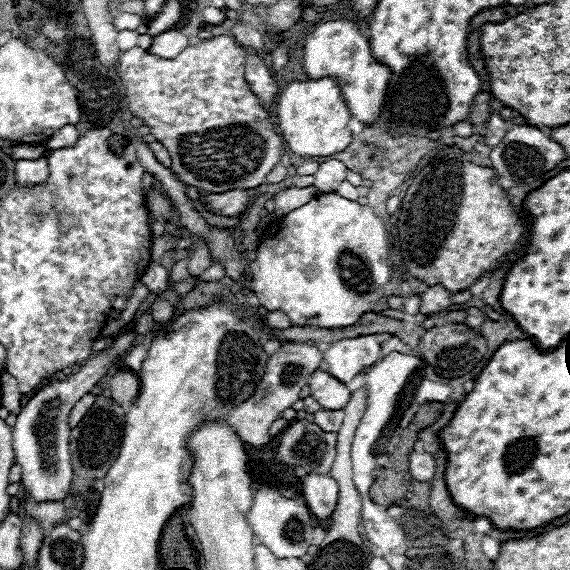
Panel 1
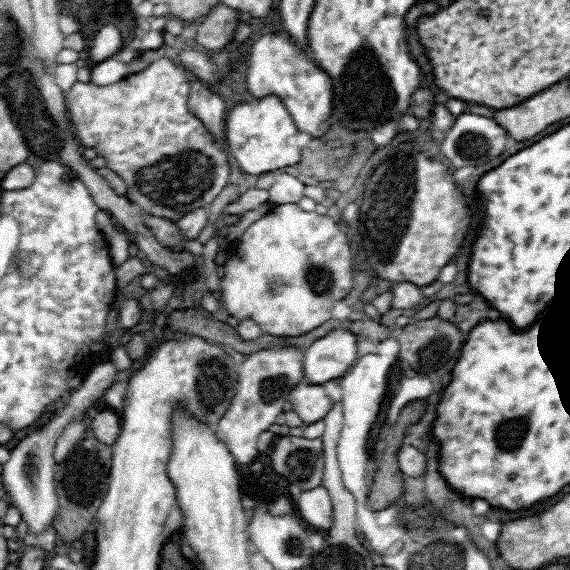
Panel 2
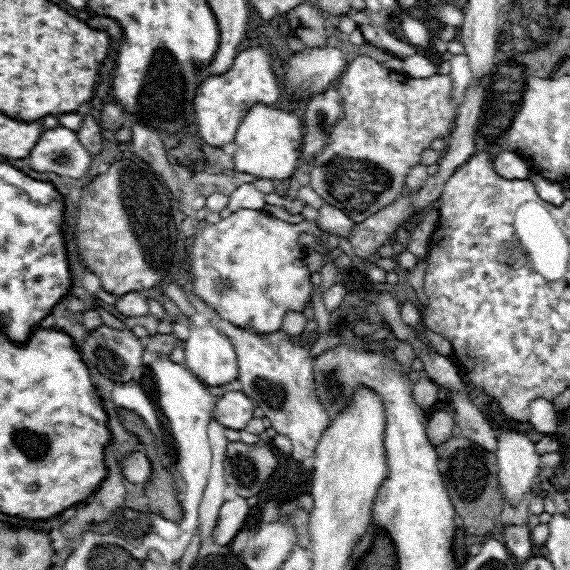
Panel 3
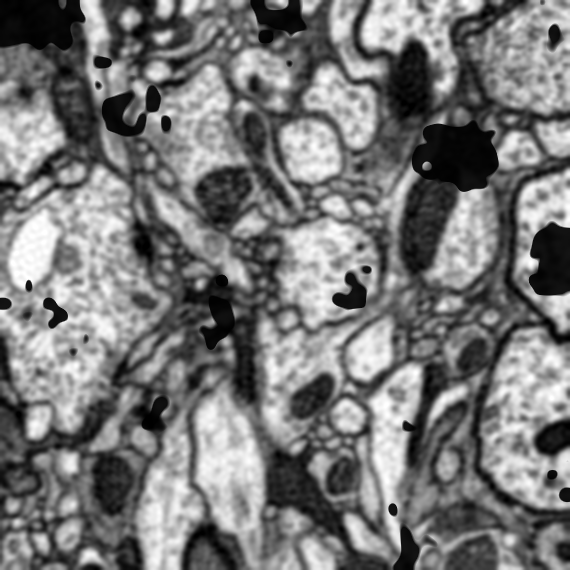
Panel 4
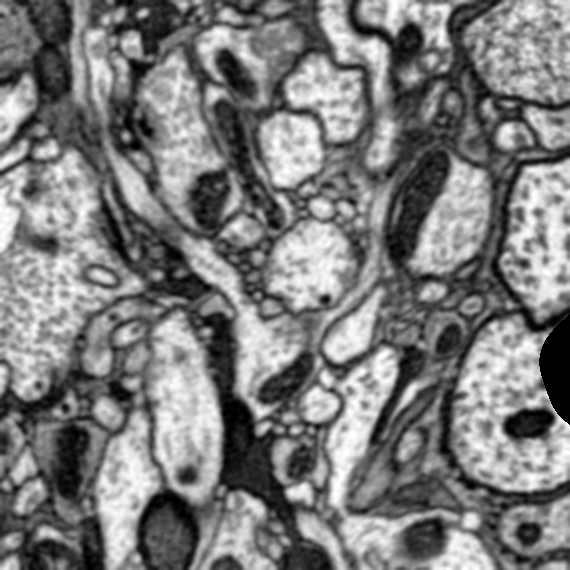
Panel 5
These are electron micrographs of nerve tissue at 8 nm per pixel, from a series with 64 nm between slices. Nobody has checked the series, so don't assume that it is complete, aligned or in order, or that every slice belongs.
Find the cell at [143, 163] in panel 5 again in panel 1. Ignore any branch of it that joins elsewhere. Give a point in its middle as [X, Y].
[157, 148]

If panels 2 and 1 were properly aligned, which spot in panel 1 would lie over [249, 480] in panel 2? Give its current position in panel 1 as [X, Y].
[260, 462]

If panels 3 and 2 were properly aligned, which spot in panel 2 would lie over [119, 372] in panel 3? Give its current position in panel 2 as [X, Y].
[425, 359]

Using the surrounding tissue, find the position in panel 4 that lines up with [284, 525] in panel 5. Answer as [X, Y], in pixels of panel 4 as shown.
[338, 543]

